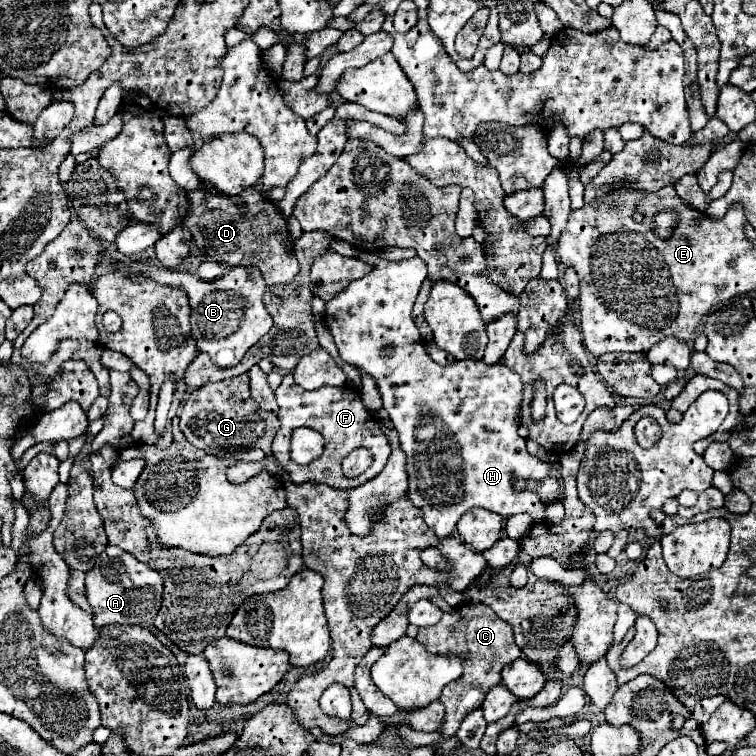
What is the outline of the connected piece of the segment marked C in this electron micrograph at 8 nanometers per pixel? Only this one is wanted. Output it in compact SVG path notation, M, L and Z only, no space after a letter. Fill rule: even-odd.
M479 602L463 604L459 608L453 608L451 612L443 612L443 618L435 626L419 628L416 639L431 653L449 655L449 652L461 652L465 656L465 670L461 678L447 684L439 696L439 701L445 706L445 720L439 732L445 738L455 736L461 720L471 710L481 706L491 686L501 684L503 666L523 656L523 650L519 650L519 646L513 640L511 626L505 620L501 620L489 606Z

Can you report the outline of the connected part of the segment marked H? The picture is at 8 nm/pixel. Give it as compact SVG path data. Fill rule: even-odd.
M365 252L365 262L371 262L373 270L365 274L365 278L353 280L349 284L351 290L345 288L345 292L325 304L325 322L335 338L341 358L371 374L379 386L383 408L399 432L399 442L407 456L407 498L423 512L425 524L433 528L439 540L443 540L453 534L459 518L475 506L497 512L503 518L527 512L535 522L545 520L545 506L541 504L537 490L517 490L515 480L541 482L543 478L557 474L561 462L545 462L531 456L525 448L525 438L517 434L519 404L523 400L521 376L505 364L487 366L483 360L459 360L449 366L433 362L425 352L425 343L411 318L413 302L427 278L425 262L419 256L391 262L377 252ZM385 344L395 346L393 354L381 356Z

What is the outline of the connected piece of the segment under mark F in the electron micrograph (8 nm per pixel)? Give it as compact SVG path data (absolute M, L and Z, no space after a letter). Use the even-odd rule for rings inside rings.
M285 374L281 386L275 390L275 398L277 398L277 404L279 404L277 418L281 422L277 434L288 434L288 437L286 435L285 437L275 437L272 444L272 452L275 460L279 462L279 466L283 466L287 470L291 482L295 482L295 484L321 482L321 484L327 484L331 488L345 490L345 488L353 488L353 486L359 486L359 484L375 478L383 470L383 466L387 464L387 458L391 454L389 442L387 442L385 434L381 432L379 424L375 422L373 414L363 406L359 394L353 392L351 388L347 388L347 386L339 386L339 388L335 388L335 386L323 386L323 388L319 388L315 392L307 392L307 390L303 390L301 386L297 386L293 382L291 374ZM302 426L319 430L323 434L323 438L325 438L325 450L323 450L321 458L315 460L313 464L307 464L307 466L295 464L289 455L290 430ZM355 448L367 448L367 450L371 450L373 464L361 476L347 478L341 472L341 460L349 452L353 452Z

